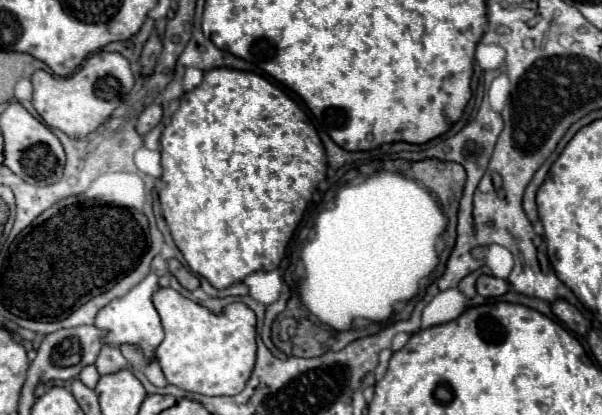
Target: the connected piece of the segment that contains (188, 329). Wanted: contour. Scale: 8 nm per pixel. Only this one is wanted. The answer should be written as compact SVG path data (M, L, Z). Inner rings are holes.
M160 288L154 302L166 332L164 342L156 350L156 358L170 384L202 396L234 396L244 390L256 362L256 314L246 304L232 302L220 314L214 314L172 288Z

